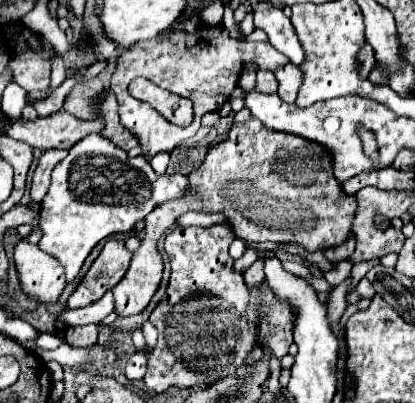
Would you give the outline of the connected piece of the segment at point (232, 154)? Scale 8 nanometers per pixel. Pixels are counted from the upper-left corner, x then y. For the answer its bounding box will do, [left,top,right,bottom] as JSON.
[112,119,354,317]

